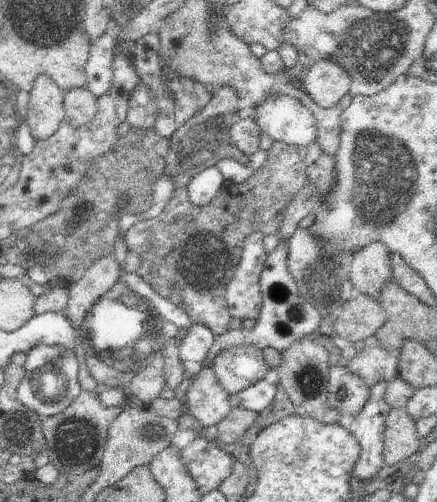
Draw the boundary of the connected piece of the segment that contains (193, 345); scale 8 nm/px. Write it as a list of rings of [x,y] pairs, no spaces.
[[[194,323],[179,347],[179,358],[184,361],[204,363],[210,353],[215,335],[202,324]]]

